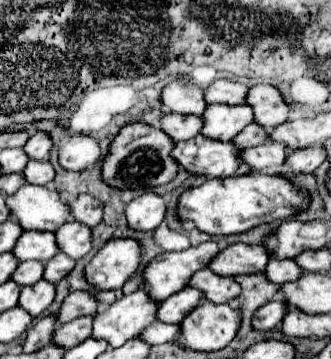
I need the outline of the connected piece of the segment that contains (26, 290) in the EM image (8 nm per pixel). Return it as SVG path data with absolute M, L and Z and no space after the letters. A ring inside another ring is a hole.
M40 280L38 284L24 286L20 292L20 306L26 308L32 316L42 314L56 298L56 286L48 280Z

